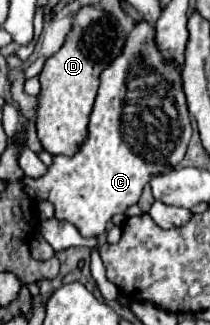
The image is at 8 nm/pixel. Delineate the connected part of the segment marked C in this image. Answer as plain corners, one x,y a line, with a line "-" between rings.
141,19
127,35
123,53
99,75
99,91
89,117
87,139
81,143
79,151
71,157
55,155
43,177
33,179
25,175
23,185
27,185
27,193
31,193
37,201
45,199
53,203
57,219
71,221
83,237
97,237
115,213
125,213
127,207
139,201
143,187
153,175
167,173
183,159
189,139
191,117
183,93
181,73
175,65
171,65
171,61
163,61
163,53
155,49
155,27

